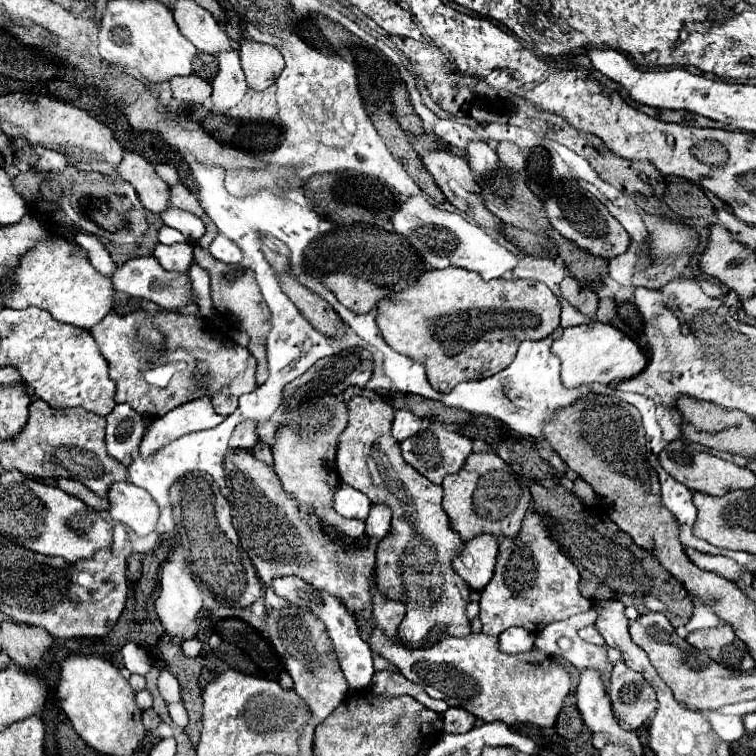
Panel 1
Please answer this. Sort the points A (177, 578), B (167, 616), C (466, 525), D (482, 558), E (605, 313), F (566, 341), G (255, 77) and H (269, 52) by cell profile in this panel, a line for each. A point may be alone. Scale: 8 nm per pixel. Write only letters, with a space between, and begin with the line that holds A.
A B
C
D
E
F
G H

